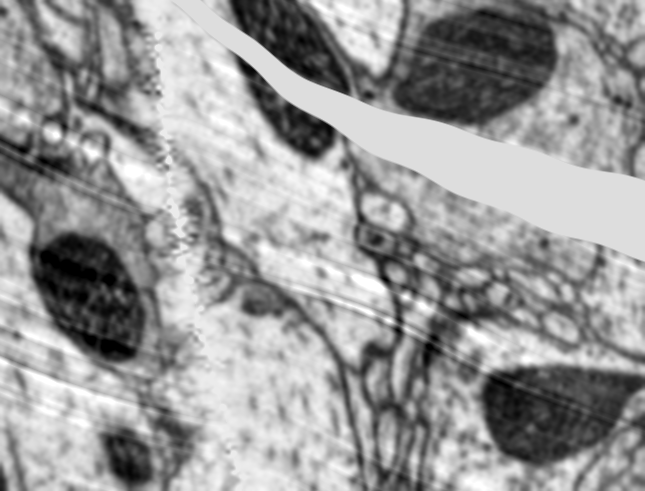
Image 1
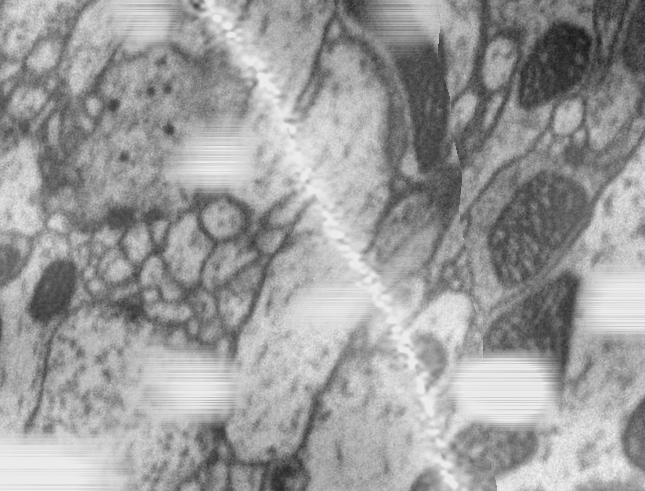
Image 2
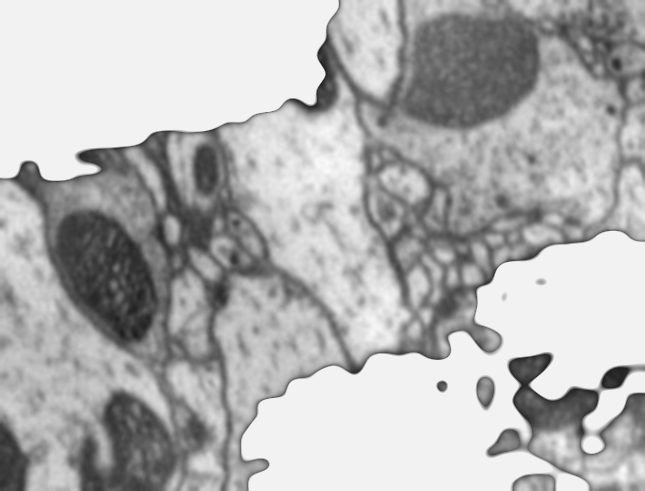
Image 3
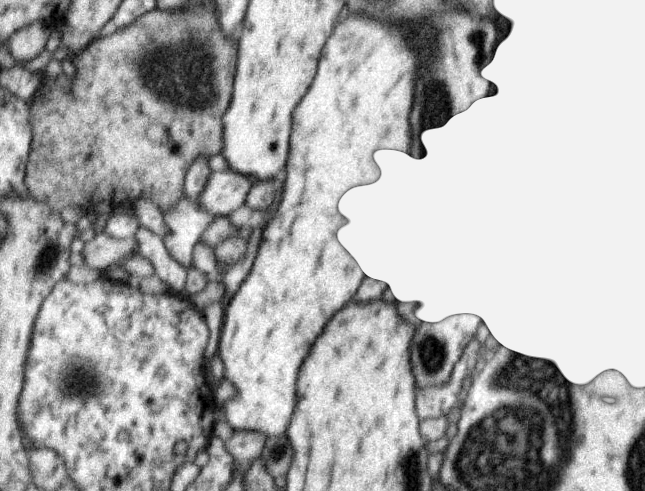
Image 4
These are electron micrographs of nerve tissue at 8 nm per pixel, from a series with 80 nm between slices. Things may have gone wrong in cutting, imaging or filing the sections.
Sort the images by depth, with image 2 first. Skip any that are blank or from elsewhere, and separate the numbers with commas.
2, 4, 3, 1

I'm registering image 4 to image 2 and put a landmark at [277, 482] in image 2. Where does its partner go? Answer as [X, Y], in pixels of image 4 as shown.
[269, 455]

